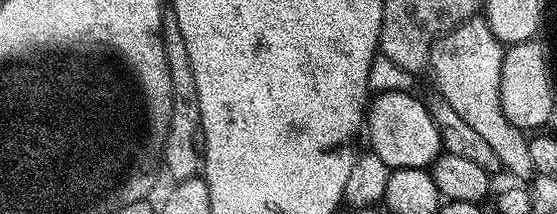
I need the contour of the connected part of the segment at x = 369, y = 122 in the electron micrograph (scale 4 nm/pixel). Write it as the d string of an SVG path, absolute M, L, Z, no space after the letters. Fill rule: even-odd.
M385 89L371 98L366 110L366 137L370 151L382 159L382 163L394 169L428 169L440 156L440 128L434 123L427 104L412 97L411 92Z

